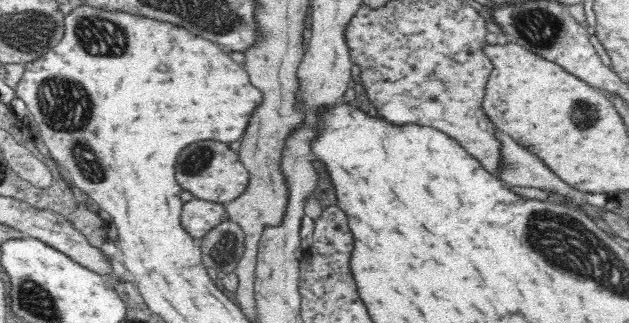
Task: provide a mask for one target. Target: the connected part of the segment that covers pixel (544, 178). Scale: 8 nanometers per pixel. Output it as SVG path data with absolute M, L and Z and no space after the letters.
M496 130L496 137L502 141L502 172L500 180L508 187L532 187L542 190L554 189L566 195L572 203L586 203L584 193L565 185L535 155L514 142L507 134Z

